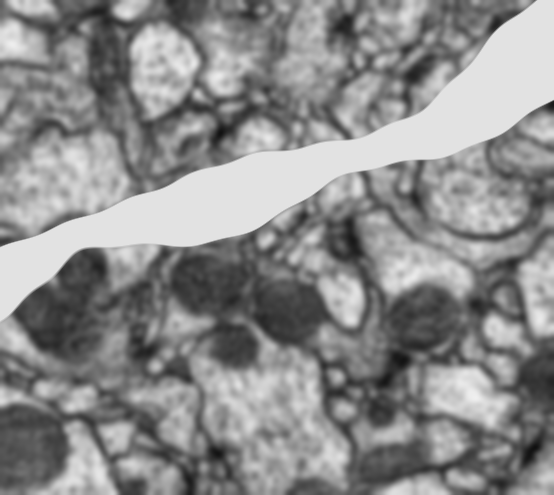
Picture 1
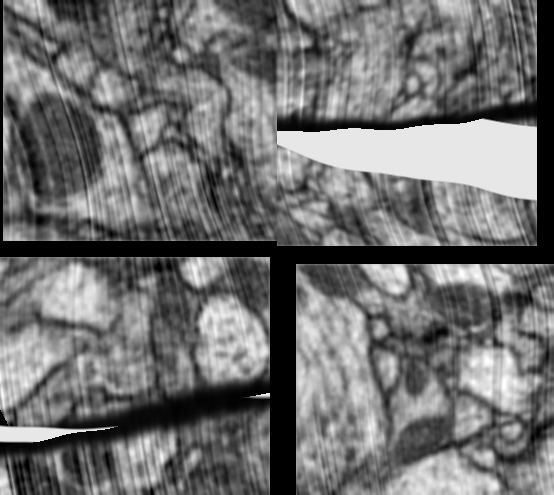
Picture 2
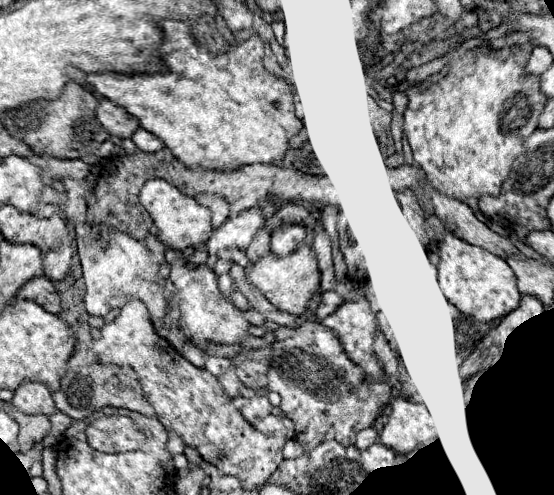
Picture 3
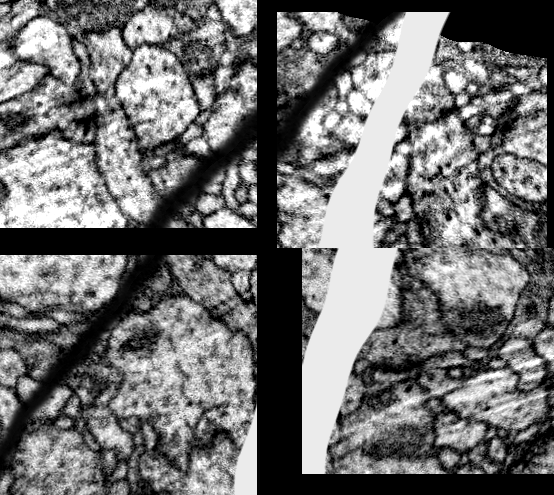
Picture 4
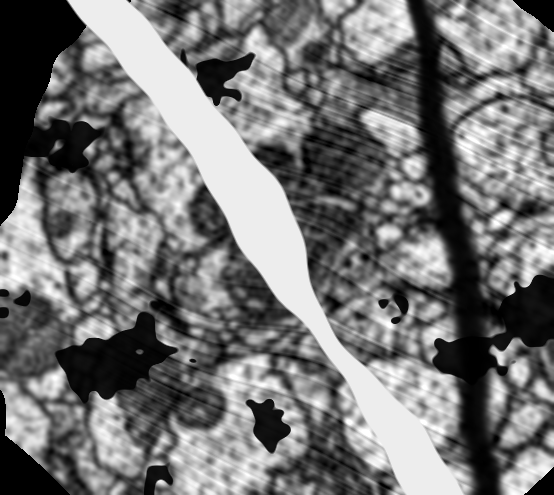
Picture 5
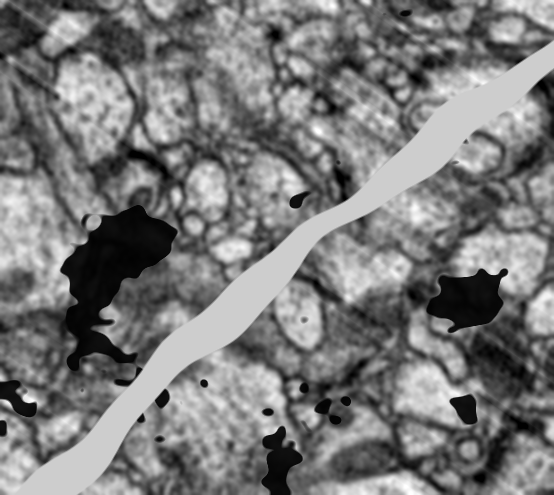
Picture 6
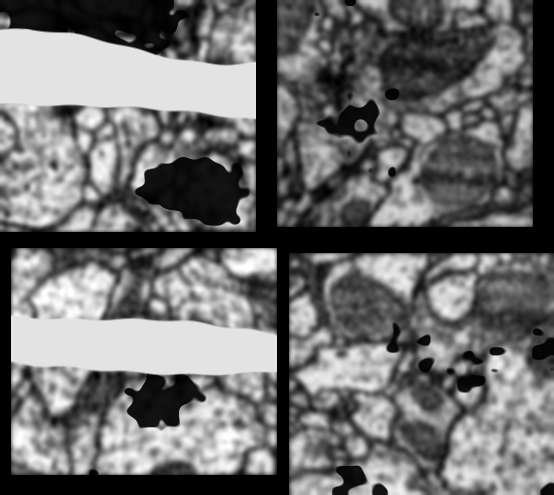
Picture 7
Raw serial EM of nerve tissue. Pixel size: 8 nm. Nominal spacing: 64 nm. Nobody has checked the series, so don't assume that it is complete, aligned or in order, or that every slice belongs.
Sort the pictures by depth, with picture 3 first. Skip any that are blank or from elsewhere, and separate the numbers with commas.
3, 4, 6, 2, 1, 5, 7

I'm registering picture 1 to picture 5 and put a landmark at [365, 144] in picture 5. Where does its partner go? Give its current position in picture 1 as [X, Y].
[311, 304]

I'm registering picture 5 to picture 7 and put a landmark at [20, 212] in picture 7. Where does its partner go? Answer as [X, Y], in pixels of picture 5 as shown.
[483, 120]

